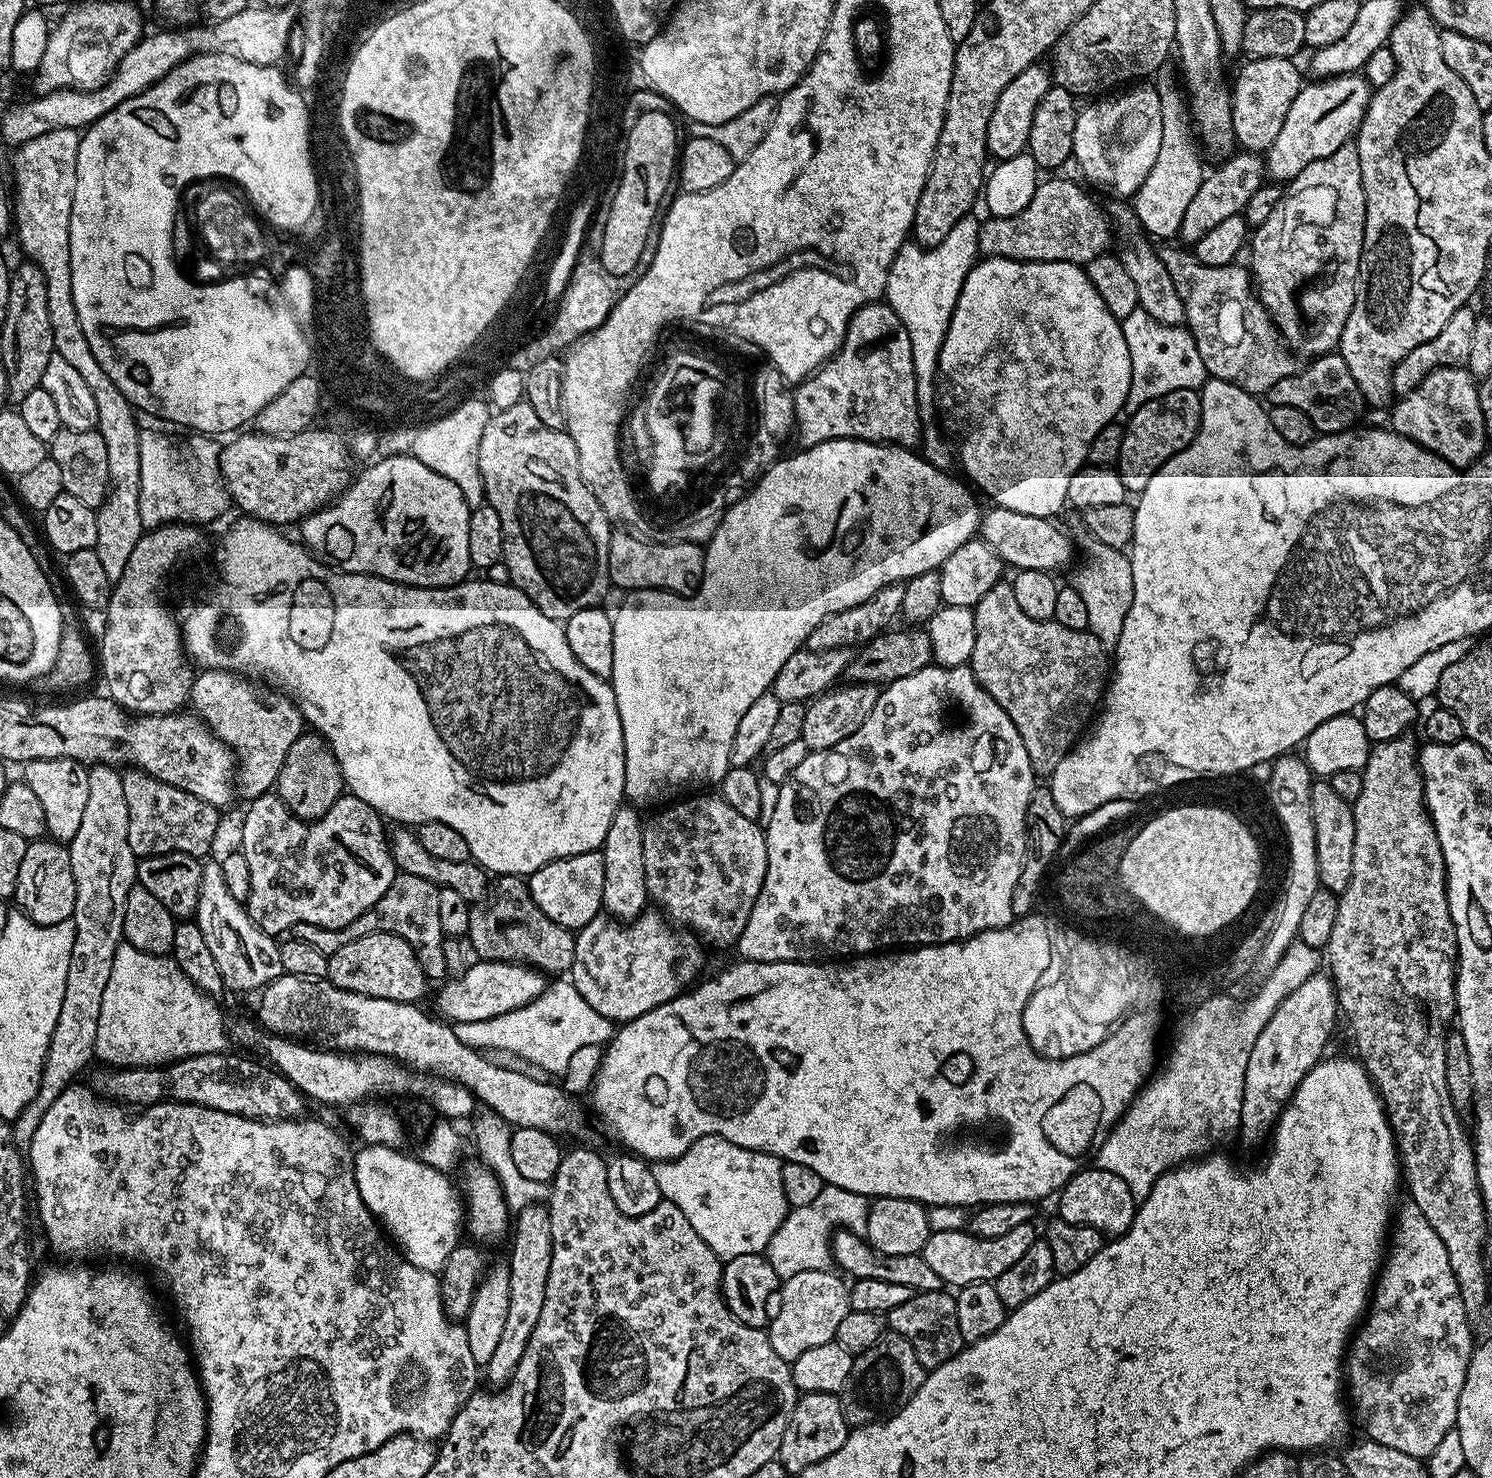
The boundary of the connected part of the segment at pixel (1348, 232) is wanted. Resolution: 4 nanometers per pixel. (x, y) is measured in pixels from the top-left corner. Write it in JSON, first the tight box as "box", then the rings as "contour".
{"box":[1250,142,1366,358],"contour":[[[1349,142],[1338,146],[1330,158],[1322,158],[1298,173],[1287,185],[1270,218],[1266,218],[1266,222],[1251,233],[1253,260],[1250,272],[1254,277],[1254,291],[1260,297],[1261,306],[1271,316],[1288,351],[1297,357],[1315,358],[1331,353],[1339,345],[1356,297],[1365,222],[1366,194],[1362,186],[1362,166],[1358,162],[1355,143]]]}

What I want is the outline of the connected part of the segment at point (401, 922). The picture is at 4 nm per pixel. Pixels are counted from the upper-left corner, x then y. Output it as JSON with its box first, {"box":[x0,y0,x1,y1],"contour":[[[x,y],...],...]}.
{"box":[294,872,448,981],"contour":[[[400,872],[394,878],[390,890],[378,898],[376,906],[363,912],[357,920],[350,922],[345,928],[323,928],[313,924],[297,924],[294,929],[295,939],[310,942],[310,946],[318,946],[318,950],[331,954],[338,946],[346,946],[346,942],[354,942],[354,938],[362,938],[375,932],[389,932],[406,942],[414,950],[424,975],[429,981],[443,981],[448,976],[446,970],[446,954],[442,954],[442,946],[446,935],[442,930],[441,917],[438,914],[438,896],[440,888],[436,881],[428,880],[418,874]]]}

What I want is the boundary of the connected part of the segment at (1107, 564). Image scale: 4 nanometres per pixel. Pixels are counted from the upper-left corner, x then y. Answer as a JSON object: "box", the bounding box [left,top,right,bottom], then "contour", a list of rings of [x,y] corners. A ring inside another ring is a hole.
{"box":[1070,535,1134,650],"contour":[[[1085,535],[1083,539],[1084,565],[1073,574],[1070,584],[1082,594],[1082,602],[1086,602],[1088,631],[1104,644],[1105,649],[1112,650],[1118,638],[1122,638],[1122,622],[1126,622],[1126,613],[1134,602],[1132,561],[1121,549],[1106,546],[1093,536]]]}

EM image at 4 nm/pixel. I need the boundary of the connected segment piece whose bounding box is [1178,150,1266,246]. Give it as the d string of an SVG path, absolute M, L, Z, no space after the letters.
M1240 150L1219 164L1220 168L1214 169L1212 173L1209 171L1203 177L1201 186L1195 191L1194 198L1182 217L1178 236L1185 240L1185 245L1194 246L1200 241L1202 234L1206 234L1206 230L1214 230L1214 226L1219 226L1225 218L1241 215L1246 202L1250 202L1250 197L1265 183L1264 161L1257 153Z

